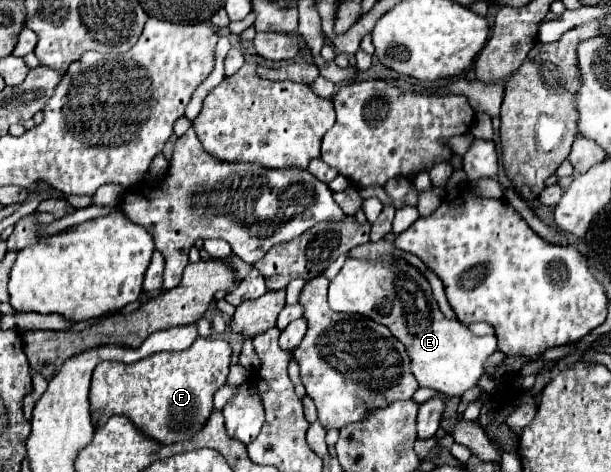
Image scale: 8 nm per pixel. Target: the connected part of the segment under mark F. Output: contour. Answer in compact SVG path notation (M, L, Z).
M198 336L190 348L180 352L158 352L150 358L138 360L134 364L122 364L122 362L100 362L92 376L90 386L90 412L92 412L92 424L96 428L104 426L106 420L114 414L126 414L132 418L132 422L148 432L150 438L172 444L186 440L186 436L196 434L204 422L208 420L212 412L212 396L214 392L226 384L228 366L230 366L230 354L232 348L226 340L214 340L214 338L202 338Z

